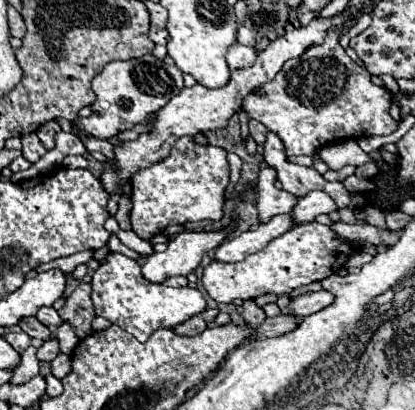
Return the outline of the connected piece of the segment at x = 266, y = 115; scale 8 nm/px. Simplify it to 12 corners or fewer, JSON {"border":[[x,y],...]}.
{"border":[[329,29],[243,99],[285,153],[389,135],[389,91]]}

